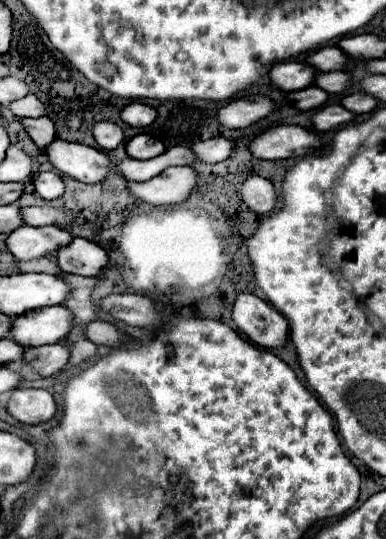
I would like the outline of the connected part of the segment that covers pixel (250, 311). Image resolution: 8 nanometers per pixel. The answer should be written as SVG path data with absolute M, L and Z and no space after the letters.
M242 292L232 304L232 320L254 344L262 348L278 348L286 342L288 322L262 298Z

